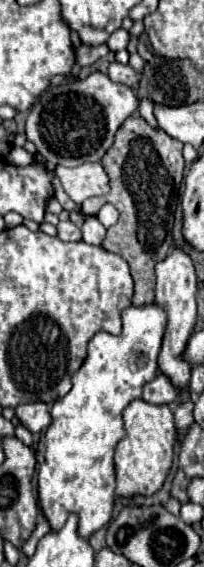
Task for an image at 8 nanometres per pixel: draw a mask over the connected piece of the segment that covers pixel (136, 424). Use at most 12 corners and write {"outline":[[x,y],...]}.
{"outline":[[137,398],[123,410],[115,492],[151,496],[173,464],[167,404]]}

